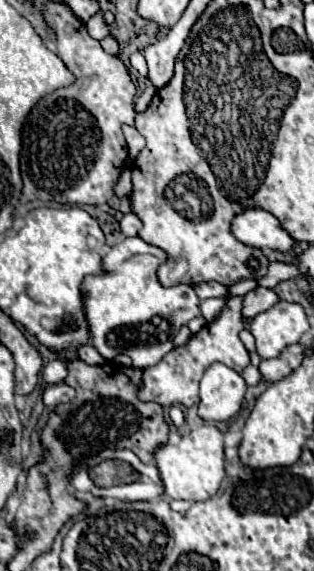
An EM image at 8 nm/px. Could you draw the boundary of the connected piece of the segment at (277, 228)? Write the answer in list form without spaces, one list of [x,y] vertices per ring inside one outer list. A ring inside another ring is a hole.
[[[251,208],[237,214],[231,222],[231,232],[243,244],[253,248],[273,248],[287,252],[295,240],[281,228],[279,220],[267,210]]]

